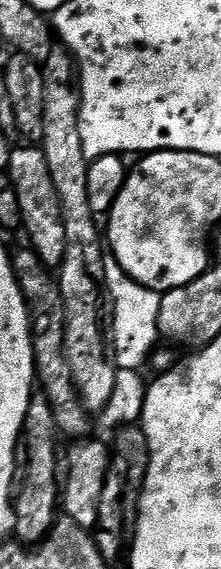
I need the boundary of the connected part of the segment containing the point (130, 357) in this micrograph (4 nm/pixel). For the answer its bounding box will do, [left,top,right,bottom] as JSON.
[103,249,161,370]

